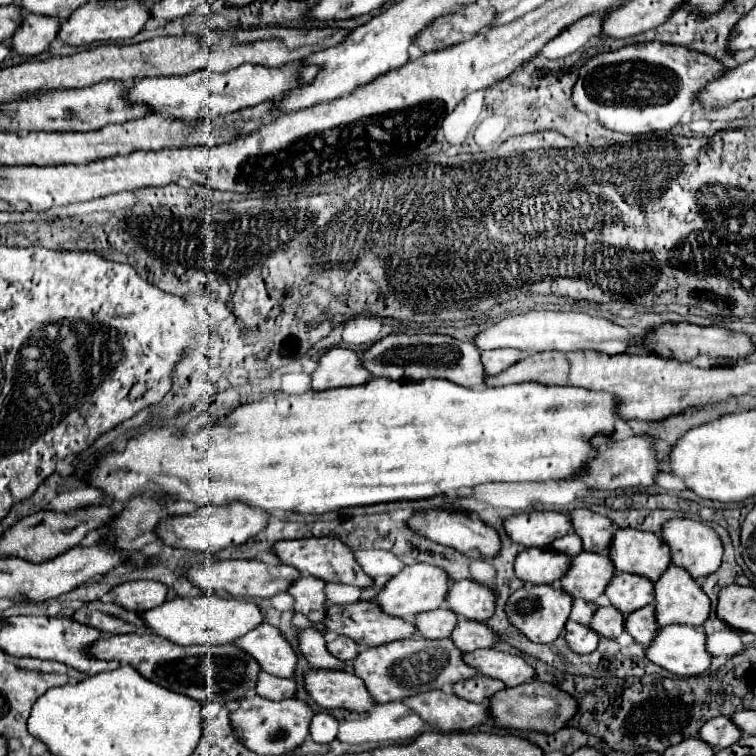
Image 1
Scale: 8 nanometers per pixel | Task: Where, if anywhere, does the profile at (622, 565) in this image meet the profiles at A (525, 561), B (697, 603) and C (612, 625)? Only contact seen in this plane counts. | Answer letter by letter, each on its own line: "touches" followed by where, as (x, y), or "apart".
A: apart
B: touches (662, 574)
C: apart

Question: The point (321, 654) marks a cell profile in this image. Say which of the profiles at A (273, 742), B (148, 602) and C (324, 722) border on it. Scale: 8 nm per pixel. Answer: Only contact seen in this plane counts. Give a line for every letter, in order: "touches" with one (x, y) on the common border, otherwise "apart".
A: apart
B: apart
C: apart

